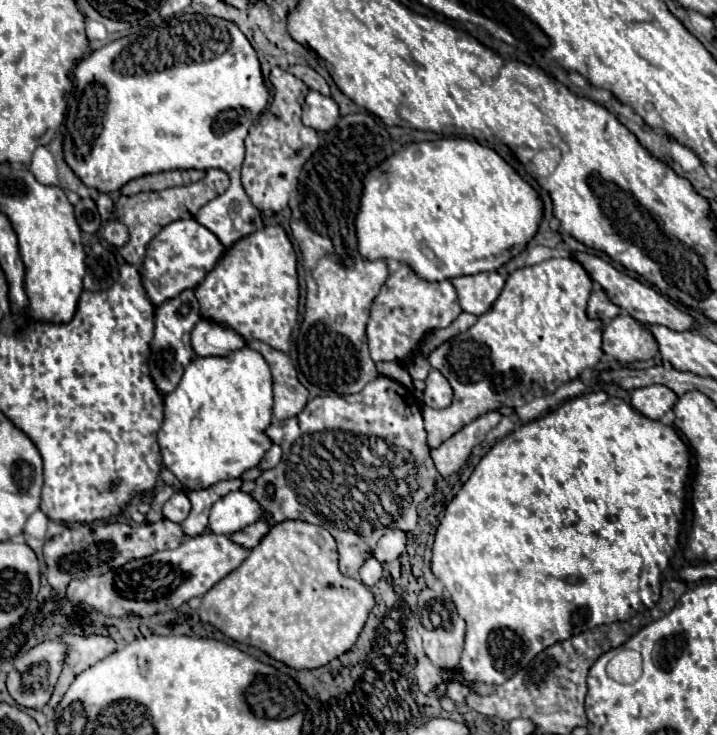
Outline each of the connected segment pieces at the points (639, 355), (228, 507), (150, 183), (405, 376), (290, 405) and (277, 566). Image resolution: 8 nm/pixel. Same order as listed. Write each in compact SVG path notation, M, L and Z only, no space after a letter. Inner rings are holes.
M628 314L612 318L602 334L602 350L618 362L650 360L658 354L658 344L648 328Z
M236 490L226 496L222 496L218 502L214 502L210 510L210 530L214 534L234 534L250 524L254 524L262 516L260 504L252 500L248 492Z
M168 170L158 174L148 174L136 180L130 180L126 186L122 186L122 194L134 196L138 192L150 192L150 190L164 190L170 186L184 186L190 182L198 182L206 172L204 170Z
M378 362L376 368L378 368L378 372L382 376L388 376L388 378L404 384L408 390L414 390L412 378L410 378L410 374L408 374L408 370L406 370L404 364L400 364L400 362Z
M258 340L248 342L248 346L260 352L264 360L268 360L270 364L272 378L274 378L274 416L278 420L298 416L304 410L304 404L308 402L310 392L300 384L290 356Z
M286 520L274 524L250 556L204 594L200 620L302 670L324 666L348 652L372 606L370 588L338 570L336 540L326 528Z

